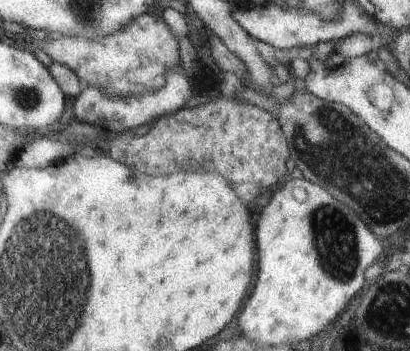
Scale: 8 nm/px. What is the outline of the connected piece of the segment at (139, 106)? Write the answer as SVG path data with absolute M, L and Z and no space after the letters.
M181 64L179 68L170 70L168 75L167 87L153 92L153 95L145 94L142 96L134 96L133 98L125 98L123 96L107 96L100 91L100 88L84 88L84 90L76 97L74 101L74 113L73 115L81 122L87 122L90 124L96 124L97 127L108 130L113 133L117 133L118 129L124 131L135 129L135 127L141 127L149 121L153 121L155 117L161 117L161 115L167 115L179 111L187 99L191 95L202 95L204 87L207 87L209 83L203 83L199 77L194 77L193 83L187 81L187 75L183 73Z

